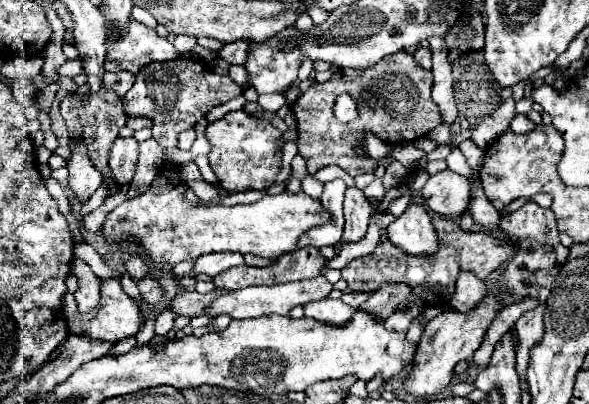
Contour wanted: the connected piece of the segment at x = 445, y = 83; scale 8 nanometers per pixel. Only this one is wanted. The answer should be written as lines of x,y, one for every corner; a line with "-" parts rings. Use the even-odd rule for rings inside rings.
430,38
432,48
432,72
434,72
434,88
432,100
438,104
442,114
442,124
452,124
456,120
456,104
452,98
452,70
446,60
446,44
444,38

